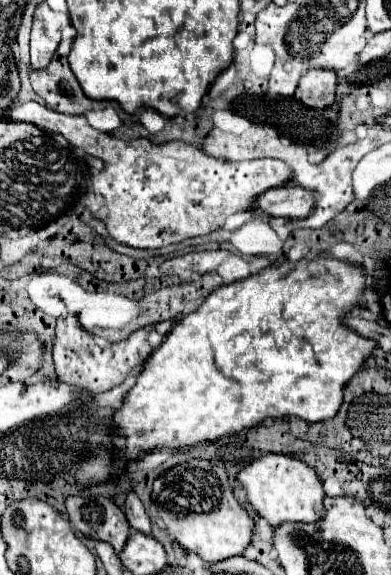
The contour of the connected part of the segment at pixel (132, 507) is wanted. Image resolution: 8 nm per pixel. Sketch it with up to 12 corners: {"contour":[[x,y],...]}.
{"contour":[[127,494],[125,514],[133,530],[151,534],[149,516],[141,500]]}

